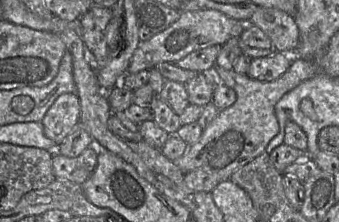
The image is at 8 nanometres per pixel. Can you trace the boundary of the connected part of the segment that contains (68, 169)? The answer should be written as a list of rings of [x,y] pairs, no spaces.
[[[94,145],[73,158],[54,152],[52,168],[56,179],[65,179],[82,185],[95,170],[97,157],[97,148]]]

